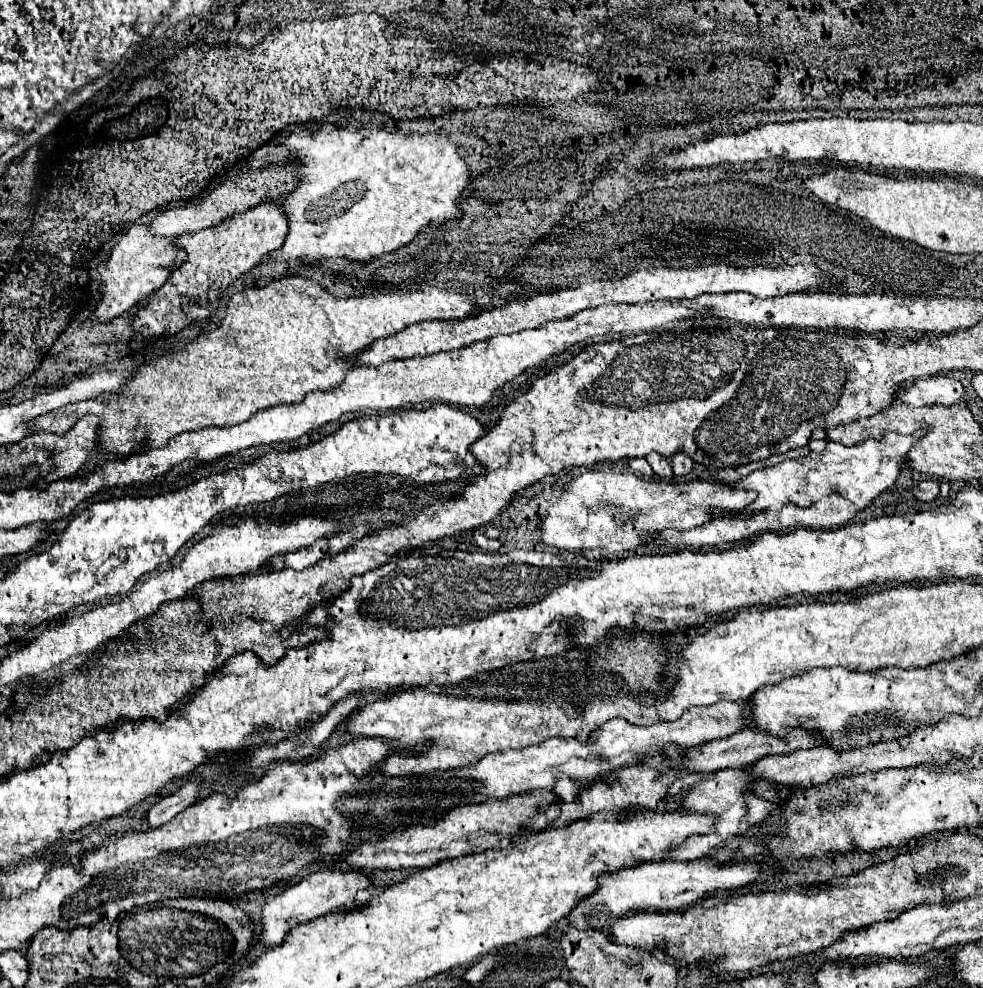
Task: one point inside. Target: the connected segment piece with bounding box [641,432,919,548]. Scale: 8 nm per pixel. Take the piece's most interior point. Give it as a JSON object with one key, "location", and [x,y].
{"location":[842,480]}

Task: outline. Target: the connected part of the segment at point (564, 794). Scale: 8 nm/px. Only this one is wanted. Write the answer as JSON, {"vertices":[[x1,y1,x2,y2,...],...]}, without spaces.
{"vertices":[[559,776,559,782,557,782,557,786,555,786,555,794,557,794,563,802,571,802,571,800,577,798,581,786,585,786,585,784,581,784,579,780,573,780,573,778,569,778,569,776]]}

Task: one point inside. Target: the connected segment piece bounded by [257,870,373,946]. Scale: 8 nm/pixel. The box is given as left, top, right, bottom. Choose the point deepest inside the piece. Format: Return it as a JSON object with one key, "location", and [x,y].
{"location":[323,892]}

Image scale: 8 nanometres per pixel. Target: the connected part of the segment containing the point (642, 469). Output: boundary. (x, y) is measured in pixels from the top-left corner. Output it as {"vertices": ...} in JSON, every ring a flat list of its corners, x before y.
{"vertices":[[631,458,631,460,629,460,629,466,631,466,631,470,633,470,637,476,653,478,653,470,651,470,651,466,647,464,645,458]]}

